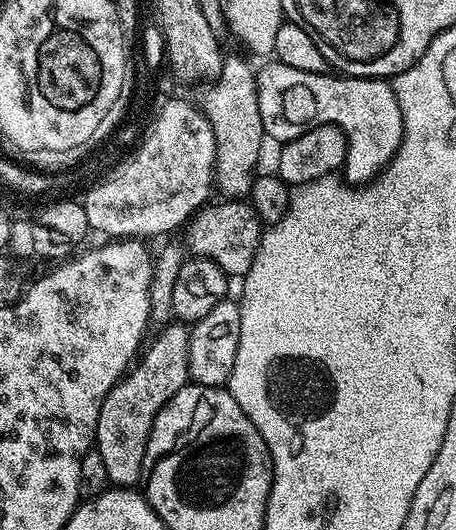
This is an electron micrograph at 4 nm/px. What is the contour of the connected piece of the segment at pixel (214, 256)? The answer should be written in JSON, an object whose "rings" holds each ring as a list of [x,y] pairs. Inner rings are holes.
{"rings":[[[225,199],[222,201],[222,205],[208,204],[190,222],[187,249],[192,256],[208,257],[224,271],[226,277],[241,279],[244,278],[245,272],[255,259],[255,251],[259,251],[263,222],[248,200]]]}

